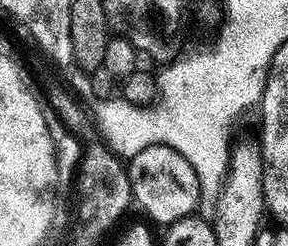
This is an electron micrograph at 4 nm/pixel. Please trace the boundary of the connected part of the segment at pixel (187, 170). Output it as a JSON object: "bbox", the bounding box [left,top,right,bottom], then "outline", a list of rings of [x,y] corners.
{"bbox":[128,145,200,227],"outline":[[[167,145],[144,147],[144,151],[129,158],[128,172],[133,204],[139,205],[151,217],[151,222],[159,221],[159,226],[165,227],[191,216],[199,208],[200,179],[196,179],[192,163],[180,151]]]}

